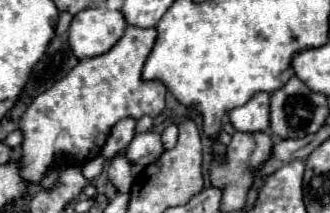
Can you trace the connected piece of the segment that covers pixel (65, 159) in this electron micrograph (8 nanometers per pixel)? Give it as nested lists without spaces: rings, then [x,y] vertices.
[[[127,26],[121,40],[105,54],[95,58],[79,60],[79,64],[49,90],[39,94],[19,120],[19,130],[23,134],[19,176],[25,182],[39,184],[47,170],[57,164],[83,166],[93,160],[111,128],[123,118],[159,116],[165,108],[165,94],[161,82],[145,82],[141,78],[143,64],[155,44],[157,30],[135,30]]]

